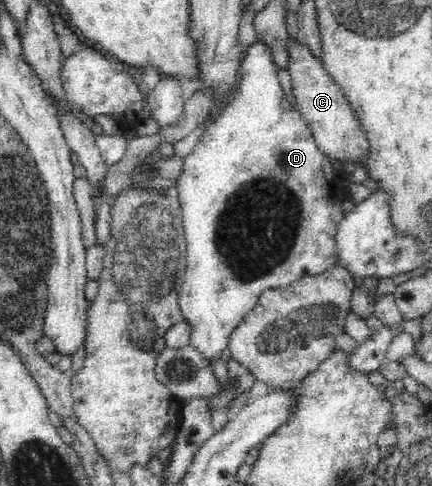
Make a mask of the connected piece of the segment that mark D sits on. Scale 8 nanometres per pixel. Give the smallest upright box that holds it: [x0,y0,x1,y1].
[175,43,346,365]

